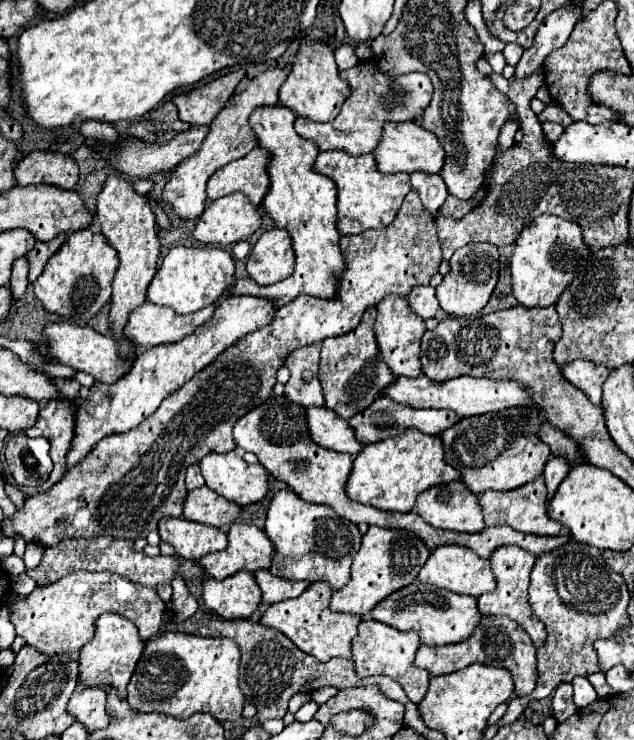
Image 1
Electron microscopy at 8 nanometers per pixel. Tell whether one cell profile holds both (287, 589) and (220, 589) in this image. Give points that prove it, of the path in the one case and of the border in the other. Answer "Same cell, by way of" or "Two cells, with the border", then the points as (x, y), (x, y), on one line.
Two cells, with the border (253, 573), (254, 578), (256, 579), (256, 582), (258, 583), (260, 590), (262, 591), (261, 604)

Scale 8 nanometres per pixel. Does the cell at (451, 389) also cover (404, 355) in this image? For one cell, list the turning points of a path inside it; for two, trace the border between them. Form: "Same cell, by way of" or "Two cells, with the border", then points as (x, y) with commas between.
Two cells, with the border (395, 377), (407, 376), (408, 378), (418, 378), (418, 376), (421, 376), (423, 373)

